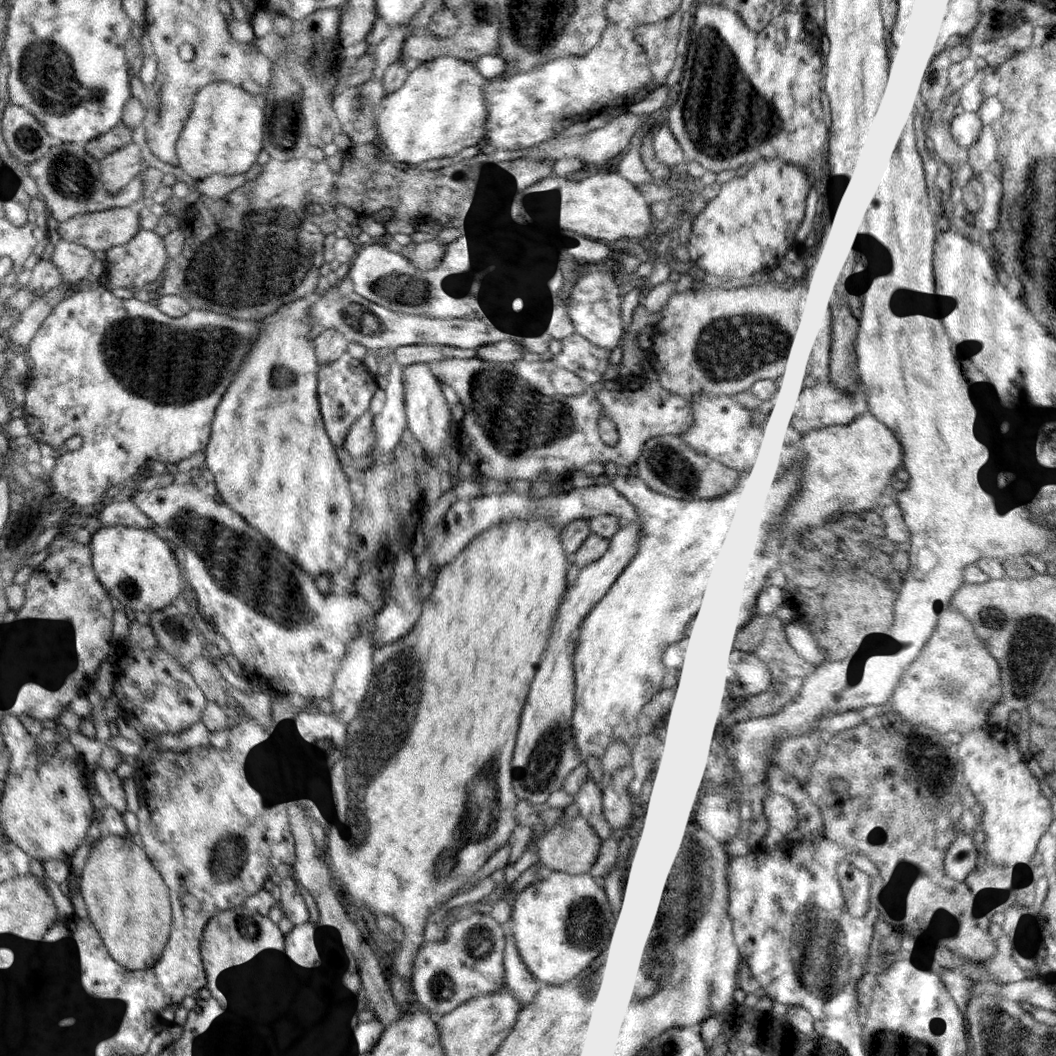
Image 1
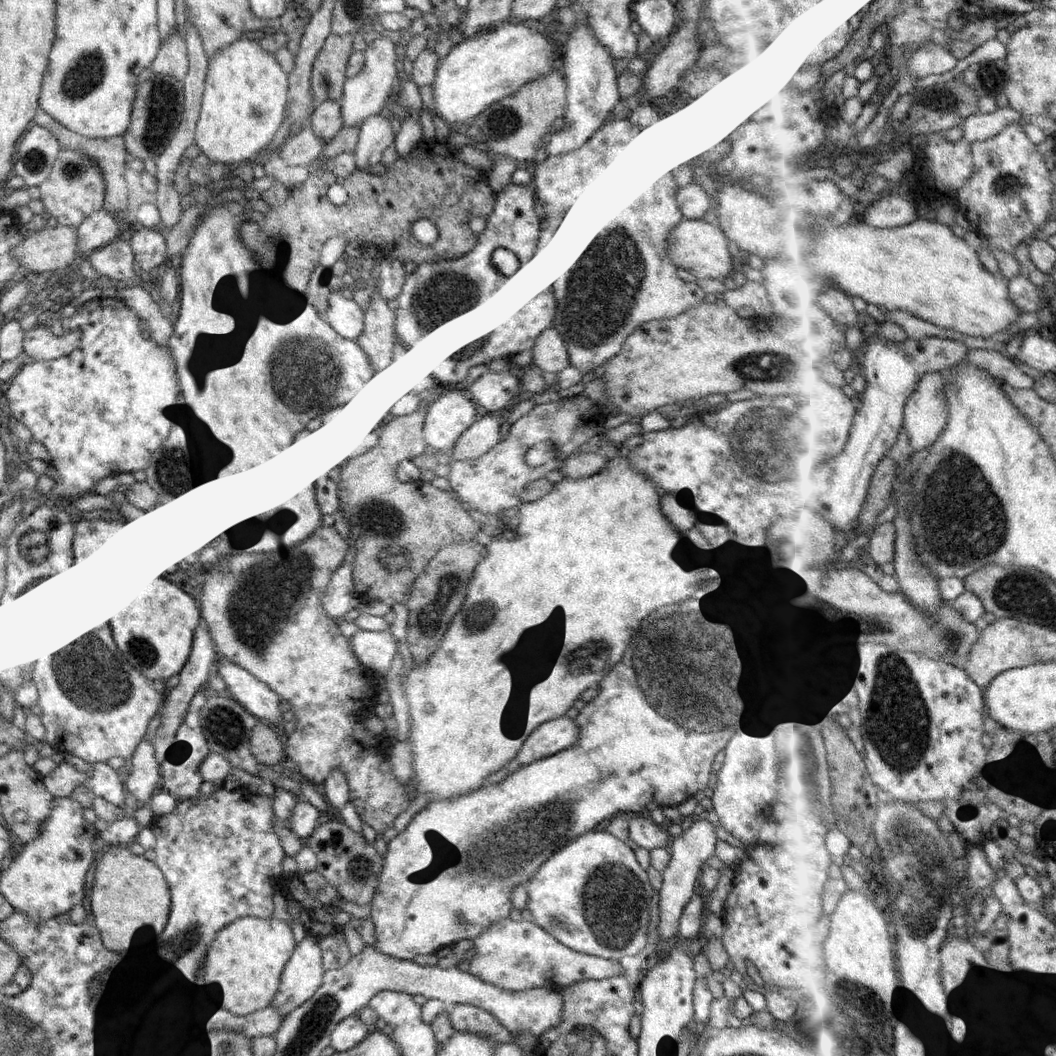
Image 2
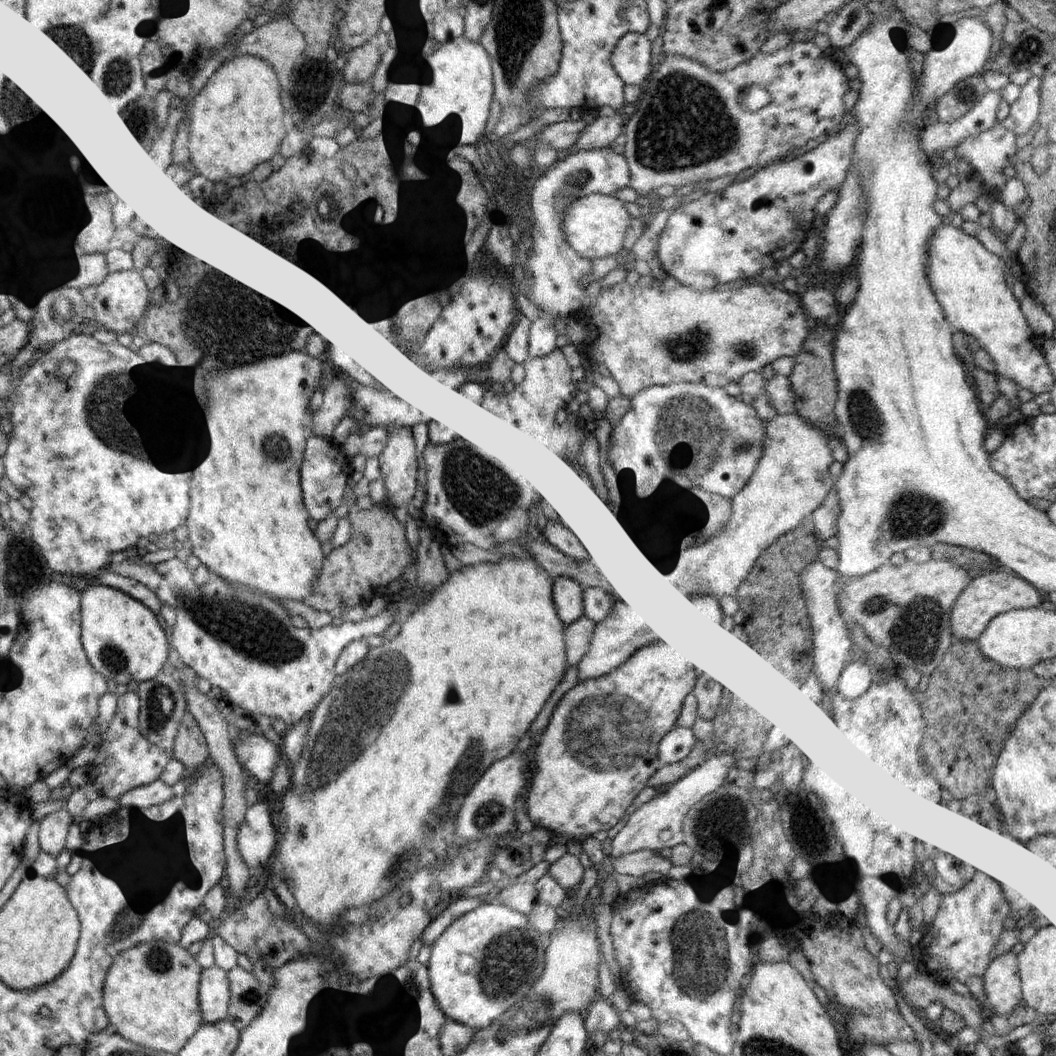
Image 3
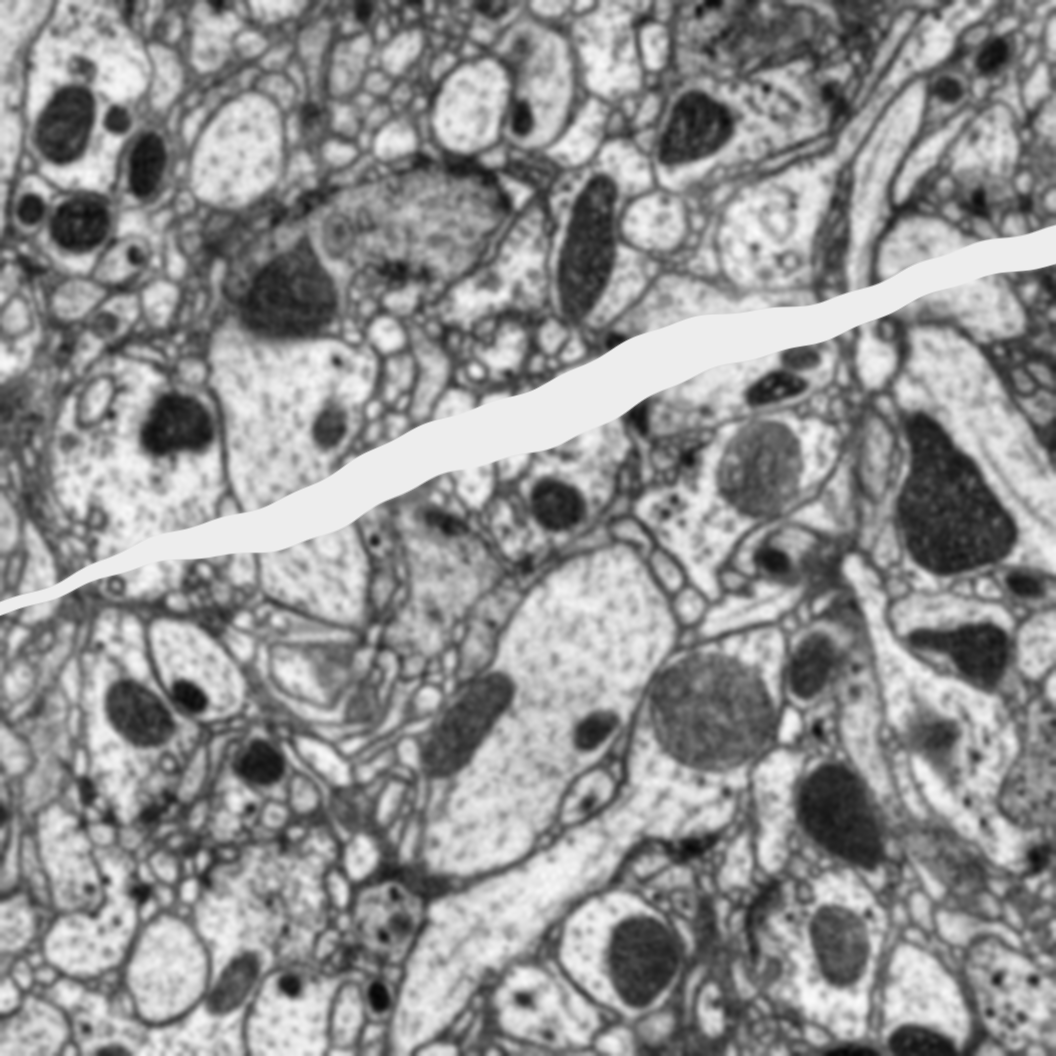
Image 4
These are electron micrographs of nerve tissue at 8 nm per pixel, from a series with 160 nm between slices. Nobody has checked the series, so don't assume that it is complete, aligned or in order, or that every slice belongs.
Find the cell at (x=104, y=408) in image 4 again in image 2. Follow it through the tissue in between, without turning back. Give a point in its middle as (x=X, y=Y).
(x=40, y=345)

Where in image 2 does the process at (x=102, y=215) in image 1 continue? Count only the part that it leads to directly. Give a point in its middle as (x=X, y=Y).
(x=48, y=249)

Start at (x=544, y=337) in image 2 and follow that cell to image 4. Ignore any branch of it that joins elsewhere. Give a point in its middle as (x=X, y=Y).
(x=551, y=335)

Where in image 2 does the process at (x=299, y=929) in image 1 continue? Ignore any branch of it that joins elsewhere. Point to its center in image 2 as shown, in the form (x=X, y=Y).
(x=304, y=973)

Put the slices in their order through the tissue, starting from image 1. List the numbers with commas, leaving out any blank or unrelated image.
1, 3, 4, 2

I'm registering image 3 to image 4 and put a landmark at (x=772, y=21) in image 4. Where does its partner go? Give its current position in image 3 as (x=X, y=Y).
(x=767, y=26)

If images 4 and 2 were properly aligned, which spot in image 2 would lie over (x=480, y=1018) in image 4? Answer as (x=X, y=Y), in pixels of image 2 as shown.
(x=439, y=958)

